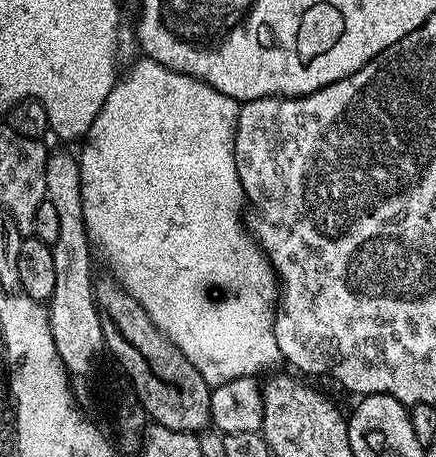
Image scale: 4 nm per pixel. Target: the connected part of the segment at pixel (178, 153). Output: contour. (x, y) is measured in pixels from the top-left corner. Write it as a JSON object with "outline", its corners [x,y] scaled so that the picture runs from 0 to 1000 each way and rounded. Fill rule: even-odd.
{"outline":[[[356,131],[356,144],[342,144],[337,228],[305,228],[300,324],[264,324],[264,354],[181,354],[193,490],[216,540],[236,549],[236,560],[255,584],[248,586],[252,602],[261,604],[296,643],[305,643],[314,661],[323,661],[333,687],[351,696],[356,711],[408,757],[415,775],[433,783],[433,792],[443,792],[443,801],[452,801],[461,827],[470,827],[470,836],[486,845],[514,840],[534,827],[585,823],[601,805],[622,805],[644,788],[631,737],[631,584],[562,497],[562,431],[539,352],[539,263],[548,256],[548,230],[550,221],[507,206],[507,197],[489,197],[489,188],[452,171],[427,166],[406,153],[388,153]]]}

